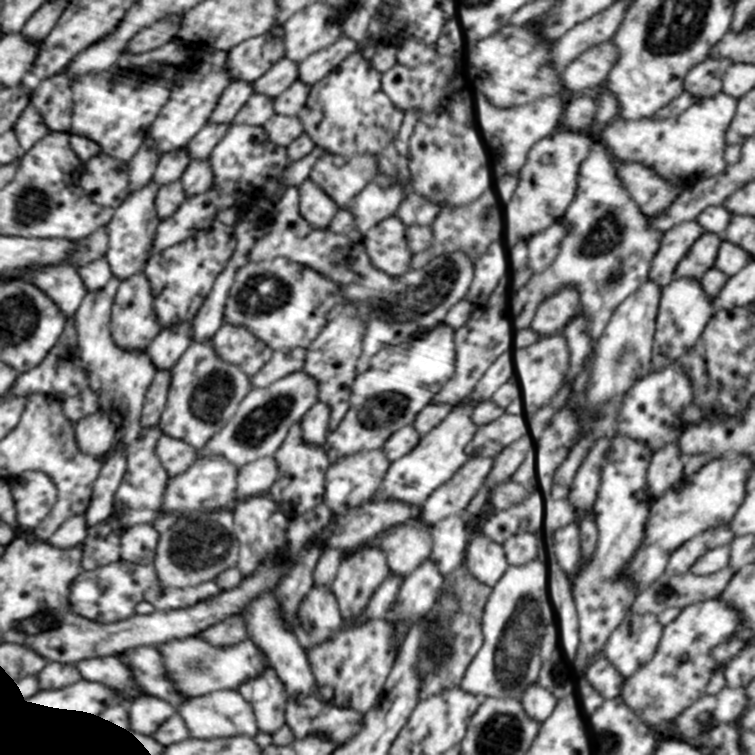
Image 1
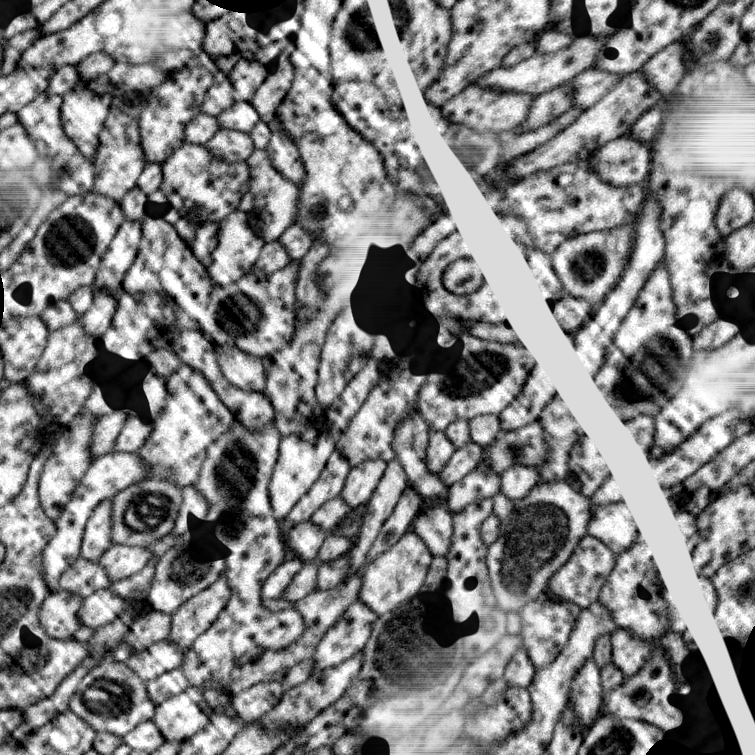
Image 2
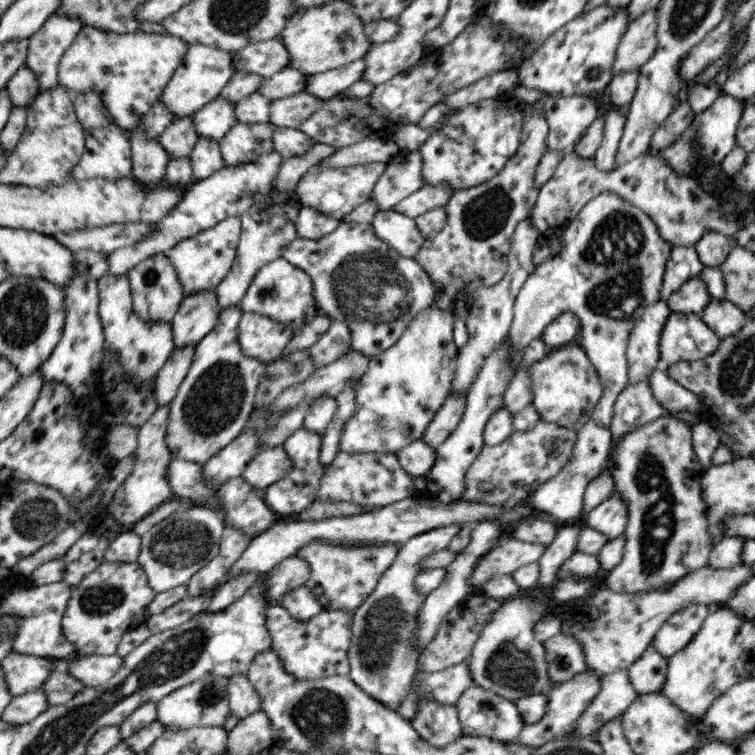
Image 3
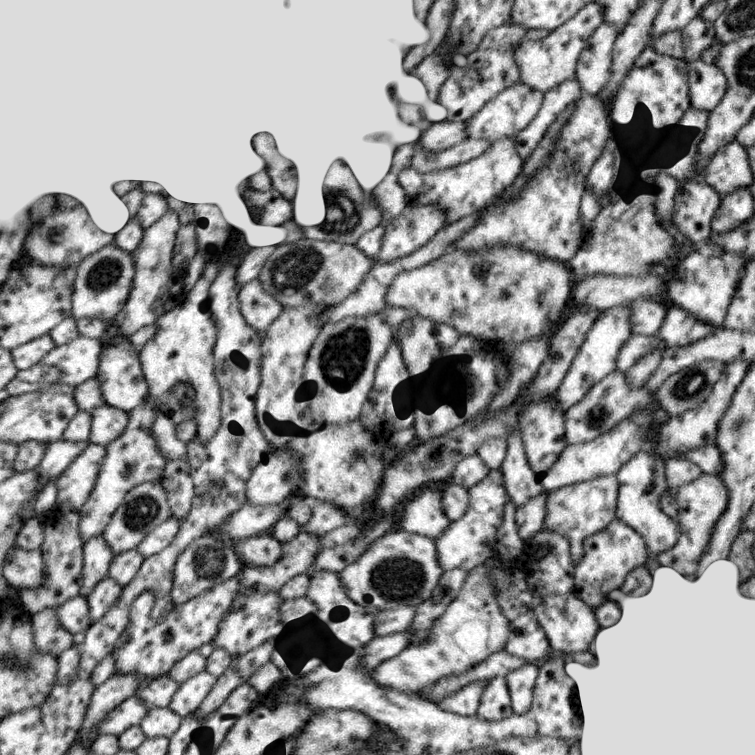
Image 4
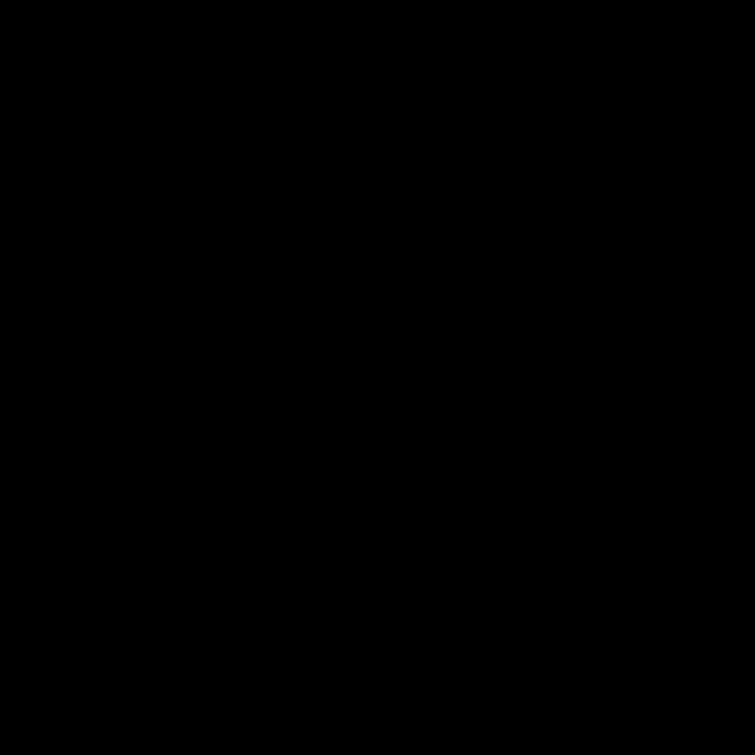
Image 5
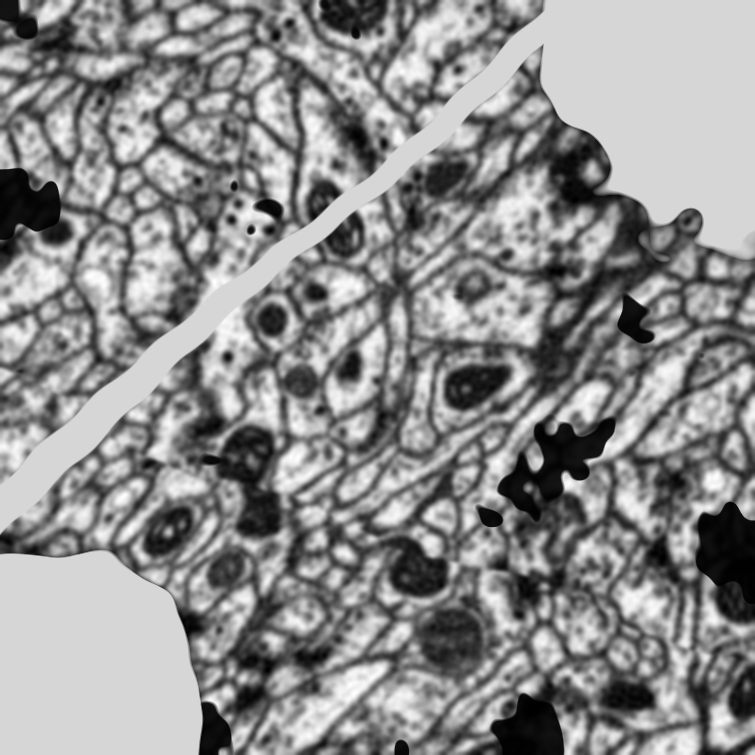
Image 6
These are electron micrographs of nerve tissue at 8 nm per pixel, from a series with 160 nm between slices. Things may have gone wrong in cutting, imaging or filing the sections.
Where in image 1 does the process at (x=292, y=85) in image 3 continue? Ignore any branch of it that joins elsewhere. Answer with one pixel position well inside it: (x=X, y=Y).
(x=283, y=75)

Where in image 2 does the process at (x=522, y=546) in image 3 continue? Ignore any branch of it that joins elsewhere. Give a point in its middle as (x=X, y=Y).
(x=516, y=483)

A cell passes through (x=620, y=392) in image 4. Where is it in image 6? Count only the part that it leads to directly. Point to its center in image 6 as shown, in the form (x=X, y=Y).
(x=576, y=417)

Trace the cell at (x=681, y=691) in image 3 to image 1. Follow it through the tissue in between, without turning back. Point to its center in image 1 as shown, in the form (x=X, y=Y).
(x=679, y=674)

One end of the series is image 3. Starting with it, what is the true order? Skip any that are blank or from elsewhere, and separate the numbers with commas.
3, 1, 2, 6, 4

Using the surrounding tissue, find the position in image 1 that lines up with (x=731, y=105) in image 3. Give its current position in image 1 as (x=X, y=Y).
(x=729, y=108)

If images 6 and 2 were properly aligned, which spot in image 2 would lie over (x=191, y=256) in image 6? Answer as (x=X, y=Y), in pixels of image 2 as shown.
(x=186, y=266)

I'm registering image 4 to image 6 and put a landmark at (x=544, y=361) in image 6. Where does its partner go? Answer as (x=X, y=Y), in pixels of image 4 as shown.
(x=552, y=361)

